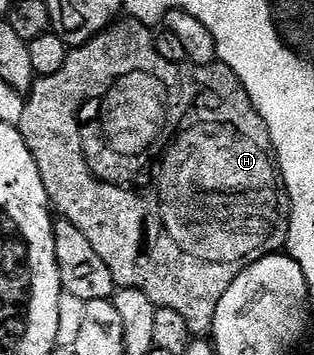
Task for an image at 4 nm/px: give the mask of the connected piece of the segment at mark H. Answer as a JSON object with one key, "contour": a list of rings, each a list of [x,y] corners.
{"contour":[[[123,17],[103,30],[100,35],[92,37],[88,43],[83,43],[79,47],[70,48],[65,57],[65,65],[61,65],[61,69],[57,69],[57,73],[36,78],[29,94],[26,96],[23,105],[23,116],[17,126],[22,131],[25,141],[29,145],[29,149],[37,161],[37,169],[41,173],[41,179],[47,190],[47,195],[51,198],[54,210],[62,218],[73,221],[73,225],[77,225],[77,229],[81,229],[81,233],[85,233],[85,237],[89,237],[89,245],[93,245],[93,249],[97,249],[97,255],[105,261],[105,265],[109,265],[109,273],[113,273],[116,288],[122,289],[128,287],[129,289],[137,289],[141,293],[145,293],[145,297],[149,297],[149,301],[153,301],[156,307],[173,309],[176,313],[181,313],[181,317],[185,317],[185,325],[189,325],[192,336],[206,336],[214,328],[217,305],[221,305],[221,297],[225,297],[225,293],[229,290],[229,285],[233,285],[233,281],[237,281],[237,277],[241,277],[241,273],[248,265],[261,261],[266,255],[274,255],[282,252],[287,246],[287,234],[289,233],[289,225],[291,224],[291,199],[287,195],[286,187],[281,182],[281,176],[277,170],[277,163],[273,158],[271,138],[267,132],[265,121],[257,113],[255,106],[252,105],[250,97],[247,96],[245,89],[239,83],[239,78],[235,76],[233,69],[229,69],[224,63],[218,61],[198,65],[190,61],[186,63],[170,63],[169,61],[165,61],[165,57],[161,57],[161,53],[157,53],[155,36],[152,28],[146,23],[139,23],[136,19]]]}

